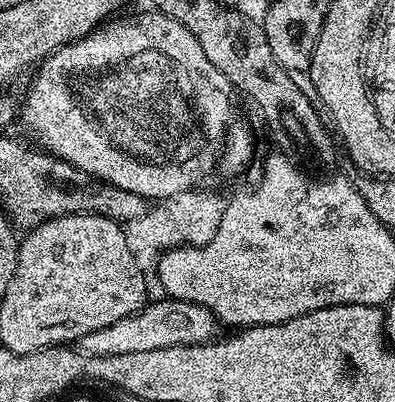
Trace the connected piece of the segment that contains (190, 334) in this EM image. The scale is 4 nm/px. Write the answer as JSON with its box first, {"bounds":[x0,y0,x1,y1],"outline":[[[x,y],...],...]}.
{"bounds":[78,297,218,357],"outline":[[[160,297],[157,303],[149,302],[132,315],[106,325],[106,329],[94,329],[78,340],[79,350],[86,355],[118,357],[118,353],[150,353],[150,349],[170,349],[178,345],[198,345],[217,338],[218,320],[210,309],[197,303]]]}

